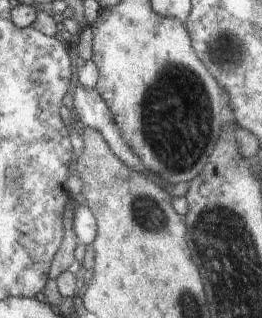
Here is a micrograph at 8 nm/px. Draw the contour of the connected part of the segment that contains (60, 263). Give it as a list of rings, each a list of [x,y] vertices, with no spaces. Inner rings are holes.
[[[73,206],[66,208],[64,216],[62,216],[62,226],[64,226],[64,242],[60,243],[58,252],[52,258],[48,277],[52,280],[58,279],[63,272],[68,271],[70,265],[75,260],[74,249],[78,246],[77,236],[73,229],[74,211]]]

